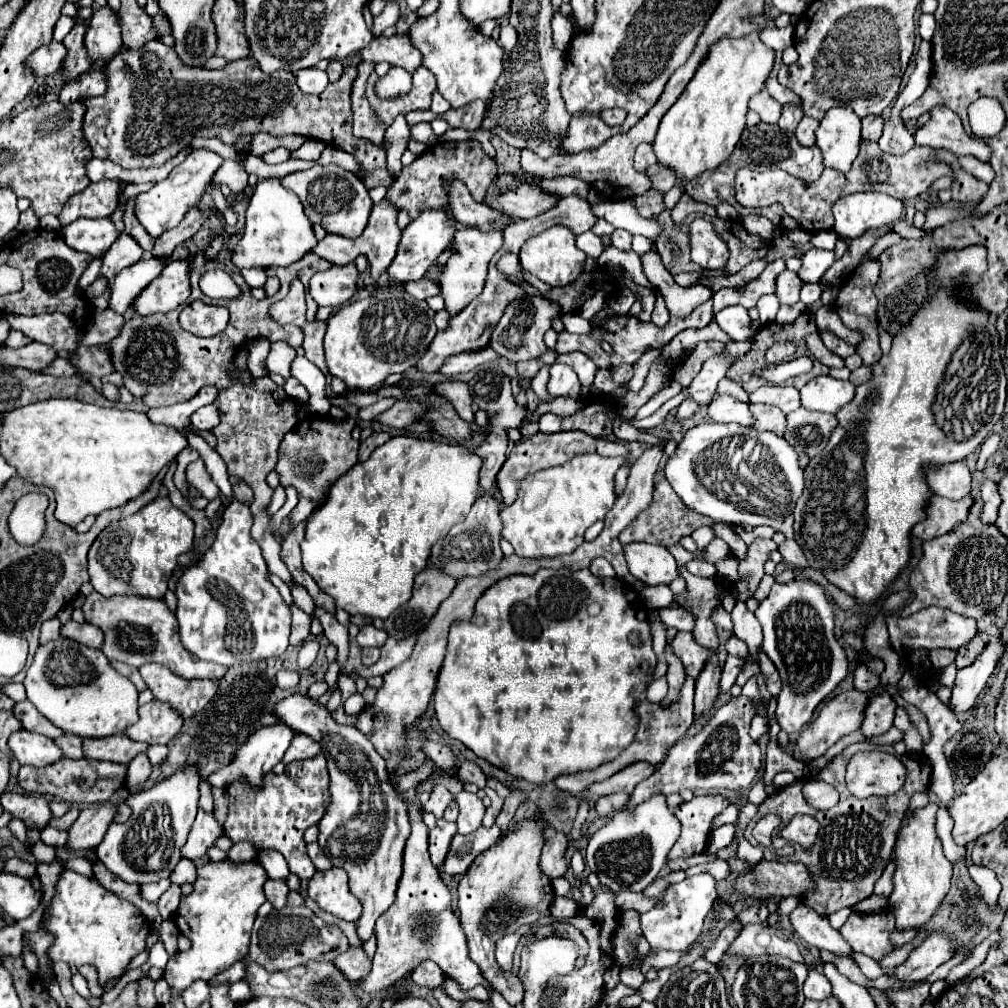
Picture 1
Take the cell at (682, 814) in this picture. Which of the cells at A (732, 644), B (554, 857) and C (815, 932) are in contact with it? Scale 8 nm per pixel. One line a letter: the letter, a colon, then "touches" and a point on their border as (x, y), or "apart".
A: apart
B: apart
C: apart

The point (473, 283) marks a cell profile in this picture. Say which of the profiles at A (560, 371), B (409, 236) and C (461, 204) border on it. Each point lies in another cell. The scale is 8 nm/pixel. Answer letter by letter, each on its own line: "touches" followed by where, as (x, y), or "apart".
A: apart
B: touches (453, 235)
C: touches (480, 231)

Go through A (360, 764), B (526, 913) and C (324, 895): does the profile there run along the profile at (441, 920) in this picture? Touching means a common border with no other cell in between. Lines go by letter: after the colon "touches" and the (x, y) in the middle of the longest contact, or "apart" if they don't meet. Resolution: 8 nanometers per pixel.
A: touches (401, 867)
B: touches (468, 952)
C: apart

